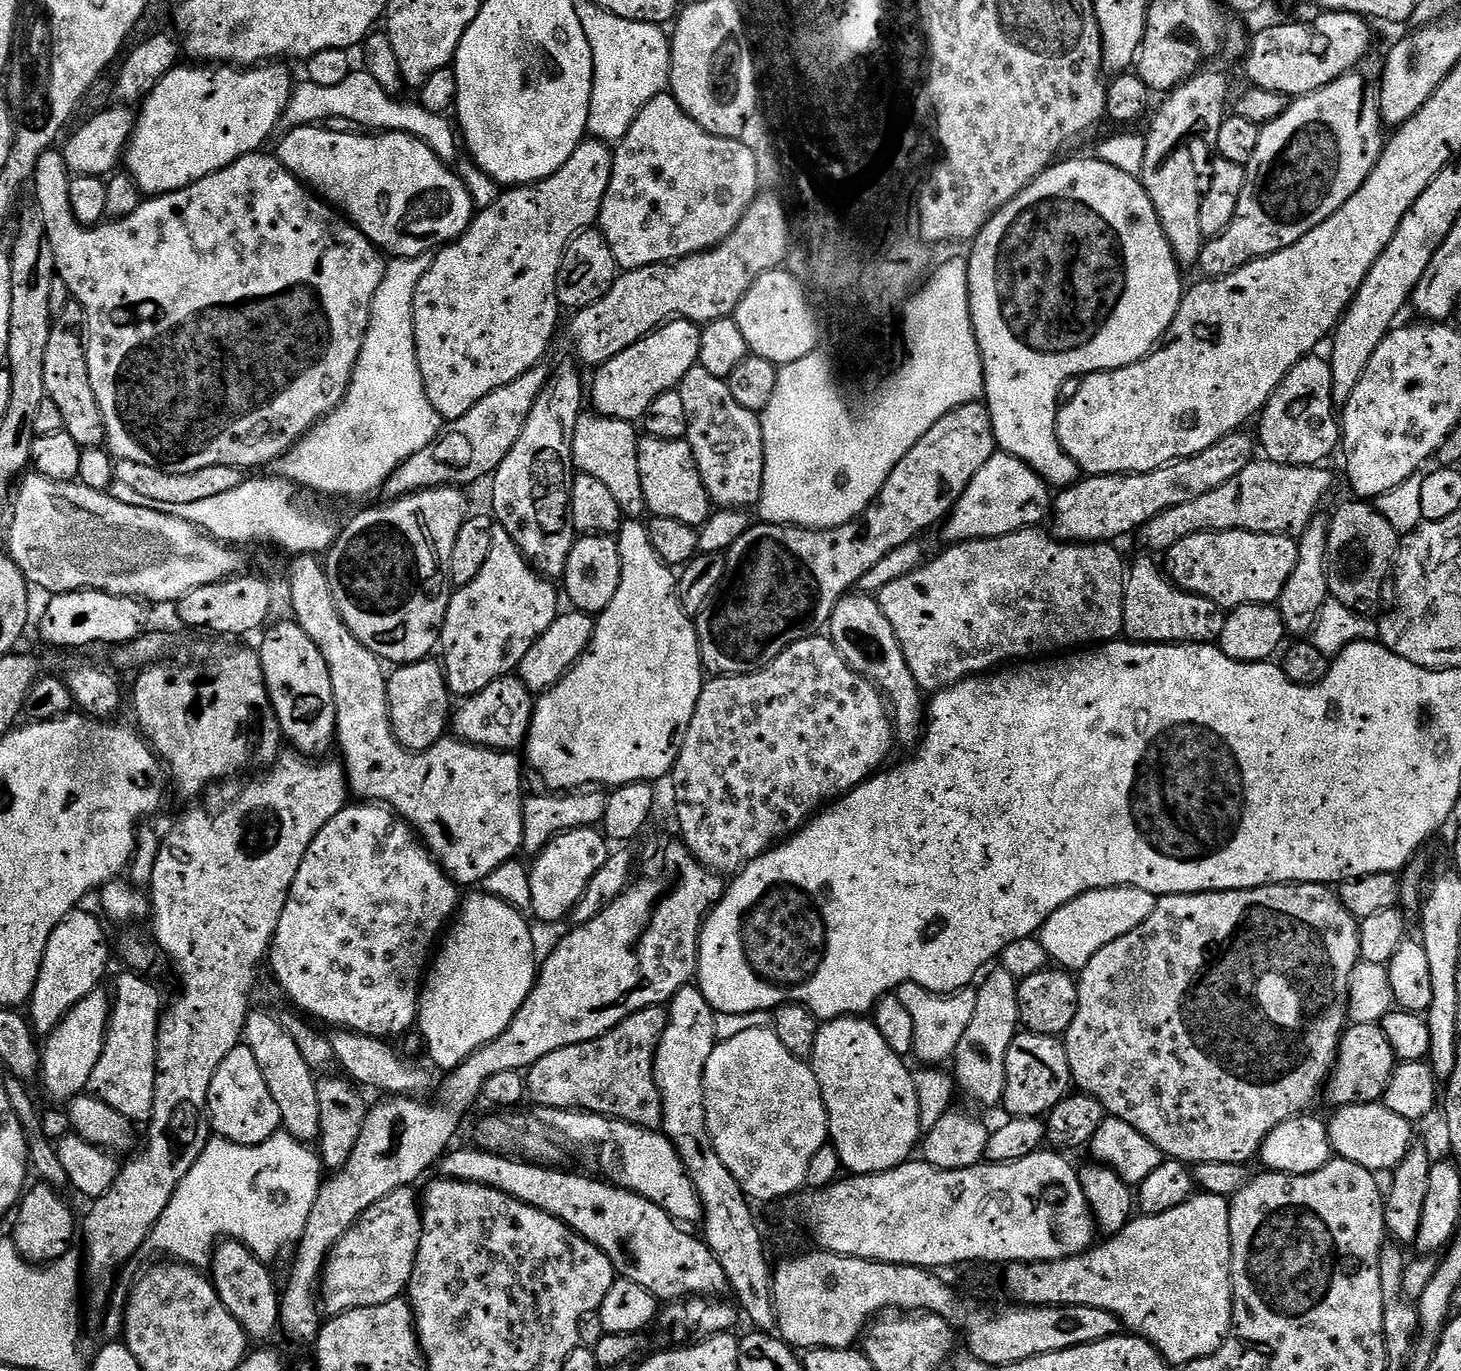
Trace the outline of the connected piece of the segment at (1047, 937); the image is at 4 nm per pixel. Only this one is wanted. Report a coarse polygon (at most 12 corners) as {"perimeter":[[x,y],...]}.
{"perimeter":[[1099,888],[1050,914],[1038,933],[1049,961],[1087,966],[1142,926],[1154,894]]}

